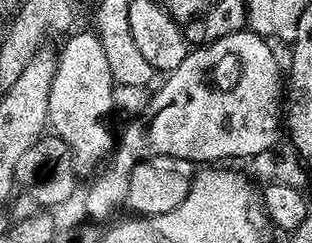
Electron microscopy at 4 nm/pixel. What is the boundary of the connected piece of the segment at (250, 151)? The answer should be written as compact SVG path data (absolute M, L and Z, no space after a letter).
M250 29L242 31L235 31L234 34L227 34L226 37L216 39L214 42L199 46L194 50L191 50L186 59L182 61L181 65L178 65L178 69L169 72L167 79L162 87L149 98L147 108L143 114L138 117L129 120L124 126L125 129L121 133L119 132L113 153L109 156L107 163L98 172L95 172L91 176L91 183L84 195L84 207L89 215L96 221L102 221L103 218L112 214L119 206L122 207L128 197L130 173L133 172L133 166L140 163L142 160L148 160L154 156L172 156L175 159L186 160L189 163L195 163L195 161L202 161L201 163L216 163L219 161L228 161L224 159L236 159L238 157L245 157L245 159L251 158L253 155L257 155L260 152L273 150L280 137L278 137L278 131L282 129L282 106L284 103L284 77L281 71L280 65L276 59L276 55L271 48L273 47L263 36L254 34Z

